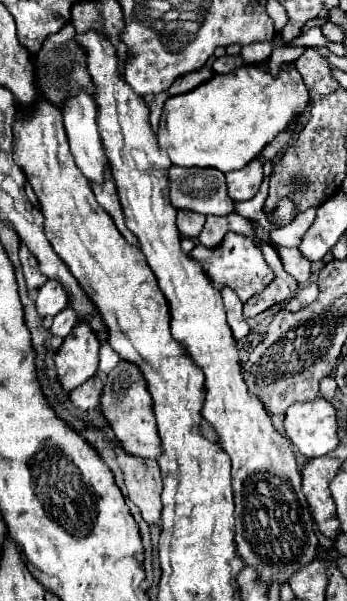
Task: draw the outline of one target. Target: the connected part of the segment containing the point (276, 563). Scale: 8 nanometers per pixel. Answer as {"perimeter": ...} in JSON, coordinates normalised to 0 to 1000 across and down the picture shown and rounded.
{"perimeter":[[[245,52],[216,62],[216,68],[245,82],[251,118],[274,141],[274,175],[280,175],[280,211],[291,225],[291,238],[303,258],[314,265],[320,291],[337,308],[343,338],[360,354],[360,374],[395,394],[401,414],[418,424],[435,451],[447,454],[470,491],[493,511],[493,554],[510,567],[522,567],[545,594],[585,614],[591,621],[591,674],[585,694],[620,710],[637,727],[637,744],[654,750],[671,770],[671,817],[677,817],[677,903],[683,917],[706,940],[723,940],[746,950],[752,963],[781,970],[804,963],[810,970],[827,967],[850,947],[885,940],[885,933],[908,930],[919,900],[902,887],[896,850],[885,830],[867,817],[867,787],[850,767],[850,754],[839,747],[839,734],[816,727],[781,704],[781,691],[758,677],[758,671],[718,651],[700,624],[695,624],[695,591],[683,581],[683,567],[660,547],[648,527],[648,507],[637,484],[614,478],[591,444],[556,431],[545,421],[522,414],[522,388],[504,374],[510,348],[487,334],[487,278],[493,265],[458,248],[452,228],[435,218],[429,205],[429,178],[406,158],[395,158],[360,128],[343,121],[343,95],[337,82],[297,55]]]}

